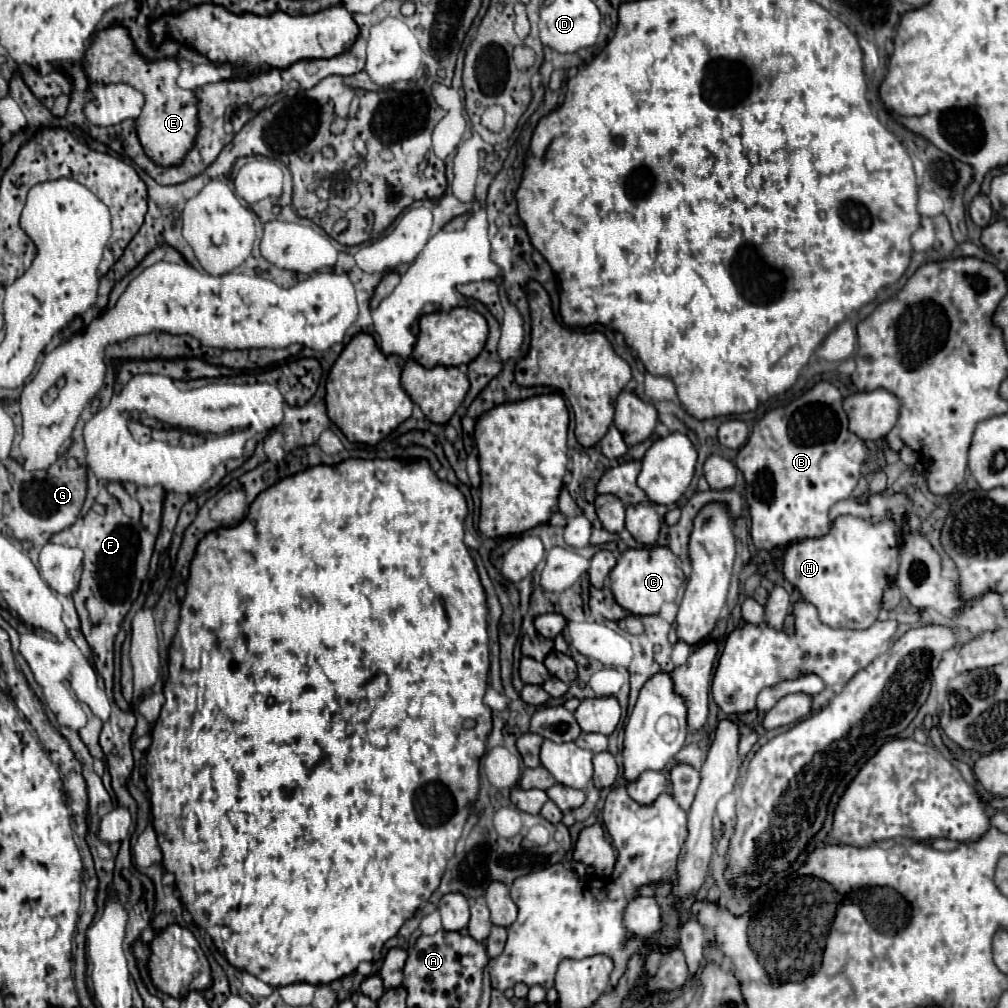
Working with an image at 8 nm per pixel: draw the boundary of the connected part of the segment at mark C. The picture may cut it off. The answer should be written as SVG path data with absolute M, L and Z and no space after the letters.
M639 547L621 553L615 569L609 573L609 585L617 603L631 611L633 615L653 615L665 601L677 599L677 589L683 585L683 575L679 571L679 557L667 547Z

